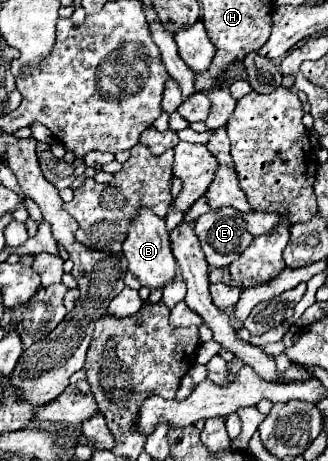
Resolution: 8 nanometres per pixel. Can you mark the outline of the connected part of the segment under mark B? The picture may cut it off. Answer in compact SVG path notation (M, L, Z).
M140 209L140 213L134 217L132 229L124 241L124 257L128 259L128 271L142 283L142 287L158 289L176 277L176 261L170 249L166 223L150 209Z

